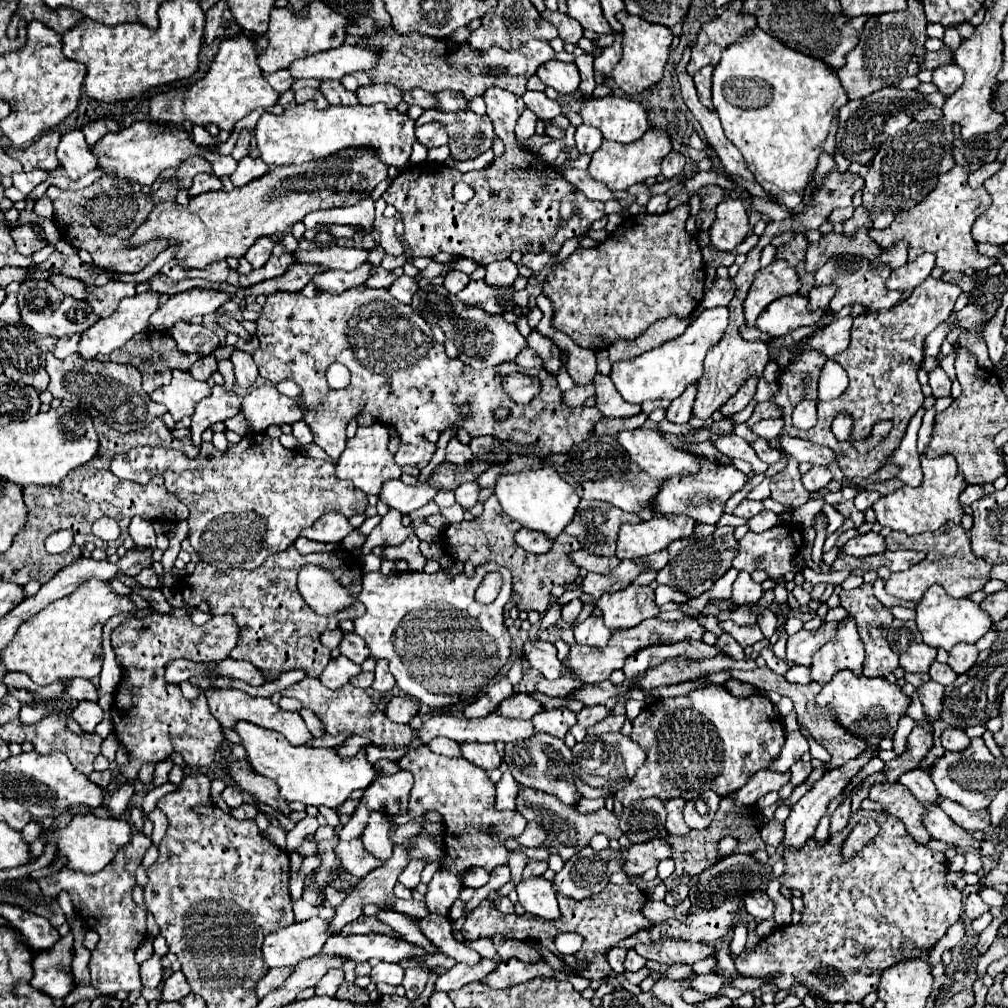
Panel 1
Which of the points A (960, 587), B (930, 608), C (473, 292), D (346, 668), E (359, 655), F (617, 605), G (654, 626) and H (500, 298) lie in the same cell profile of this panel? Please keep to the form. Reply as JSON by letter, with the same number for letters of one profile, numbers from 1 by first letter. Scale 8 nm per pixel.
{"A":1,"B":2,"C":3,"D":4,"E":5,"F":6,"G":7,"H":3}

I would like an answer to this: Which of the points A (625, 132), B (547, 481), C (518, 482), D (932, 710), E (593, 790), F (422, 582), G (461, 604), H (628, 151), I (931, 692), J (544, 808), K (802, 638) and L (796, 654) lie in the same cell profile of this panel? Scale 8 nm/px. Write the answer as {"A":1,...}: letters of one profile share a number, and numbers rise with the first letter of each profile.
{"A":1,"B":2,"C":2,"D":3,"E":4,"F":5,"G":5,"H":6,"I":3,"J":7,"K":8,"L":8}

